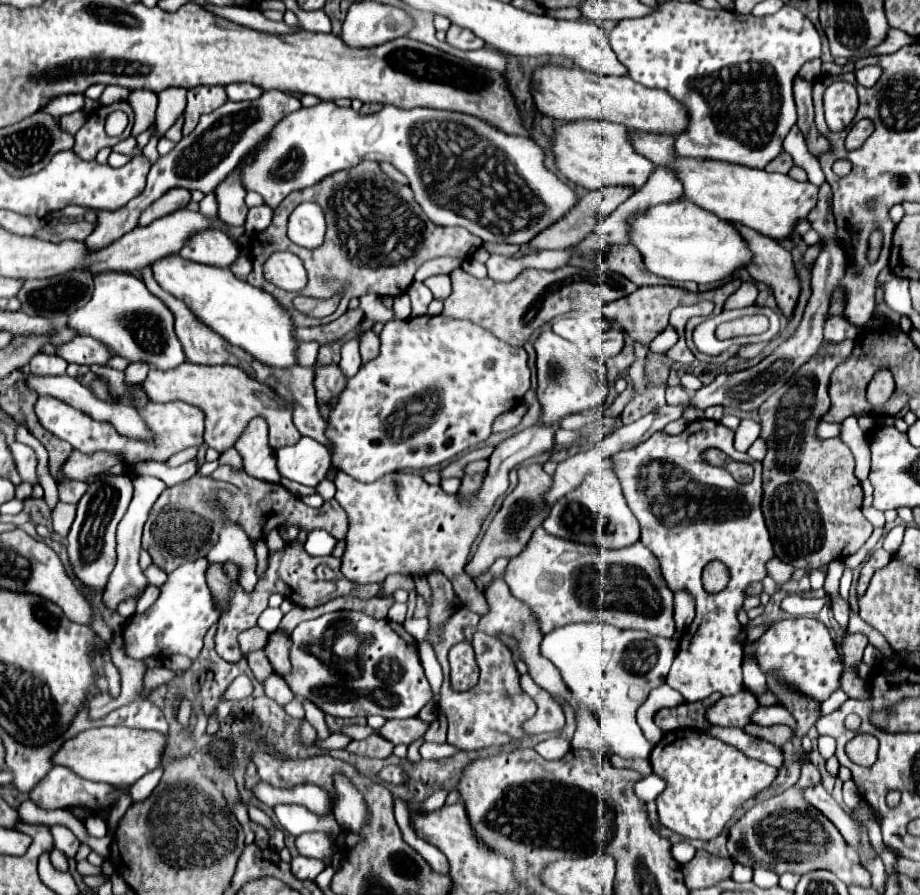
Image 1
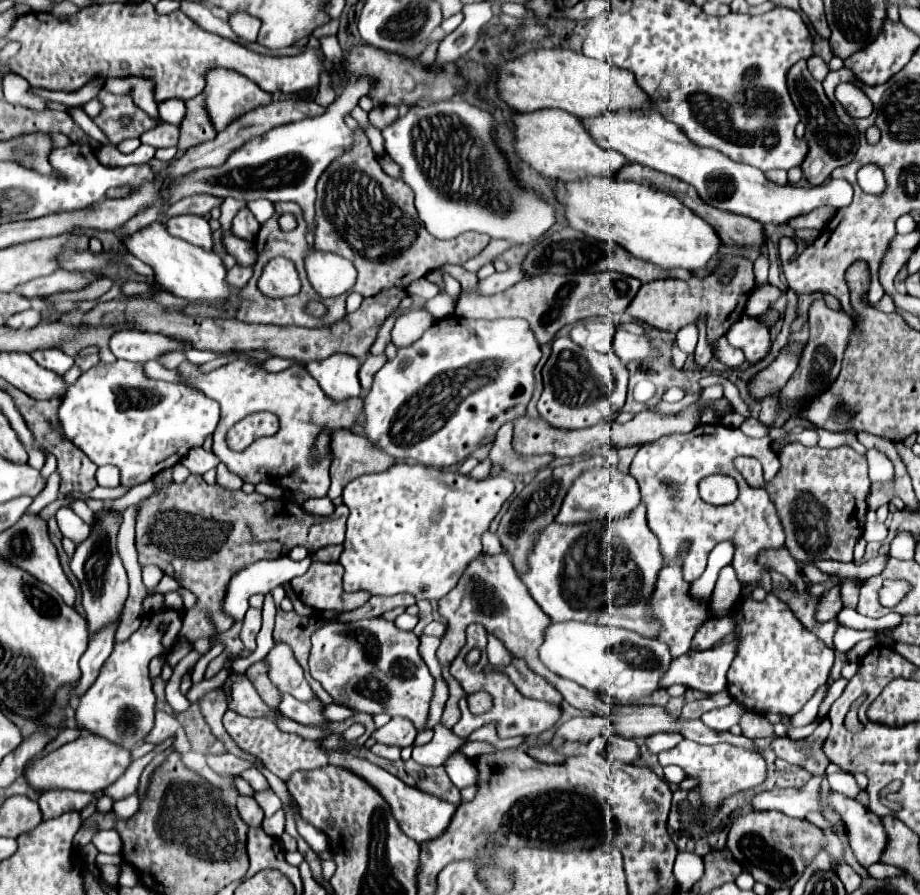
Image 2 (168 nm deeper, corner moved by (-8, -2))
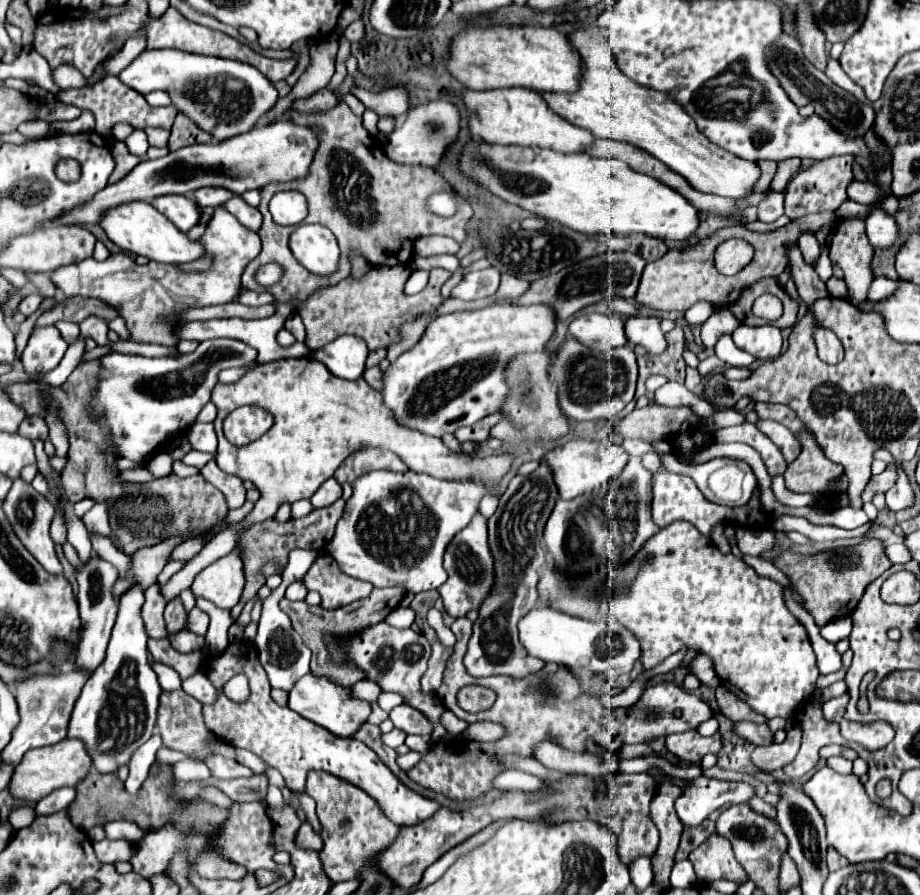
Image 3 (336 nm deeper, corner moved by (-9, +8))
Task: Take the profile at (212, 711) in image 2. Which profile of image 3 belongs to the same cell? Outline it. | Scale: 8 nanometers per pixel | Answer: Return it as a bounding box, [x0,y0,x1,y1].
[182,673,218,703]

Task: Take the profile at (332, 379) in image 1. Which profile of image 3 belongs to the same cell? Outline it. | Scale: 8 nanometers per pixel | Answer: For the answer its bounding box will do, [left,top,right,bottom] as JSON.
[312,335,370,380]

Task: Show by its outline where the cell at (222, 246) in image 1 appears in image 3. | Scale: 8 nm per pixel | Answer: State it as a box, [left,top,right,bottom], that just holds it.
[152,195,200,233]

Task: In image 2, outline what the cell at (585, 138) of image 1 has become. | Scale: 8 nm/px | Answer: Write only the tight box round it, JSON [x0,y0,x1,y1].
[515,109,629,181]

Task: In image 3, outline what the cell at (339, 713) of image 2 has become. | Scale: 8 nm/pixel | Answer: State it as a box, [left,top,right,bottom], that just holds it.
[352,679,380,701]

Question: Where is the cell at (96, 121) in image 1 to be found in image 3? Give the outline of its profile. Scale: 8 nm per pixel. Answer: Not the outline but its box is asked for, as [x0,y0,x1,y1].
[56,77,176,137]

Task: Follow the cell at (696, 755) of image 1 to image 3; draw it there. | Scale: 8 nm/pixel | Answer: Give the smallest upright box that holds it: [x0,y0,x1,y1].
[666,731,720,761]

